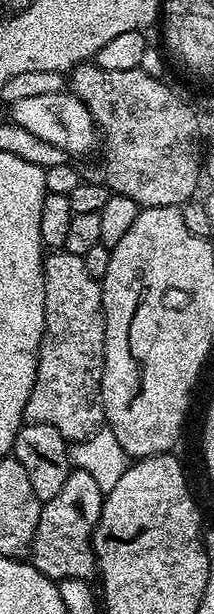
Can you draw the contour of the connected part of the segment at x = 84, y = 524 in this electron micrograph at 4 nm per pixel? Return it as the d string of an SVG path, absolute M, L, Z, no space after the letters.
M71 468L60 492L42 503L36 535L28 557L48 579L55 583L66 579L90 581L95 576L94 528L100 519L103 496L99 485L92 480L92 475L88 475L88 471Z

